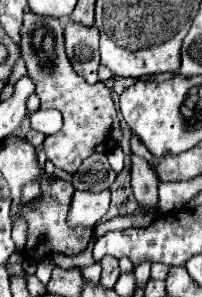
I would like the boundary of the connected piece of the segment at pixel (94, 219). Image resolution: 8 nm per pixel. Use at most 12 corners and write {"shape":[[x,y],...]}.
{"shape":[[110,190],[74,192],[68,222],[94,226],[110,208]]}

